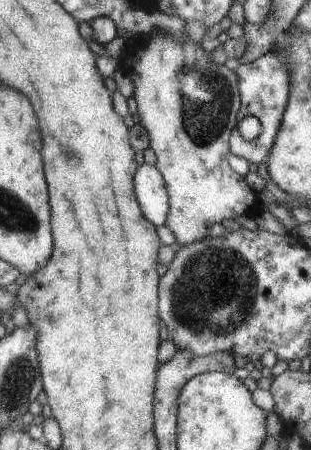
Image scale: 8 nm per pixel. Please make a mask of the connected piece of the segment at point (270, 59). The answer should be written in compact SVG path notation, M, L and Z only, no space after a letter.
M267 53L255 59L251 63L241 63L241 65L234 66L233 70L237 73L238 87L241 96L241 107L237 115L237 123L247 117L247 115L253 115L259 119L261 123L261 135L253 141L245 141L239 131L237 131L237 125L235 129L231 131L229 149L230 152L237 157L243 157L248 163L259 164L265 161L273 143L275 143L275 137L281 127L283 114L287 107L289 99L289 73L287 73L287 67L283 65L283 61L276 57L273 53Z

